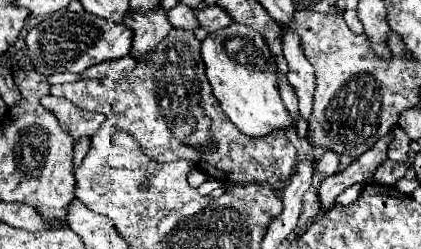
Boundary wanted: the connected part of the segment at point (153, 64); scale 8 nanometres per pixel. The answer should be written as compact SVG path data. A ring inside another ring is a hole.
M172 28L168 36L148 54L136 58L136 68L120 82L112 80L78 80L74 84L56 84L50 86L50 94L68 98L82 110L102 112L110 122L116 126L130 130L136 142L140 144L142 152L152 156L158 162L174 162L180 158L190 158L192 162L200 162L200 170L208 176L220 180L224 186L242 184L242 182L258 182L258 184L272 184L282 188L284 182L292 176L292 166L296 166L296 148L286 138L284 130L276 130L264 138L250 138L244 136L228 116L218 106L218 100L212 94L208 84L204 62L200 58L200 40L194 38L190 30Z

